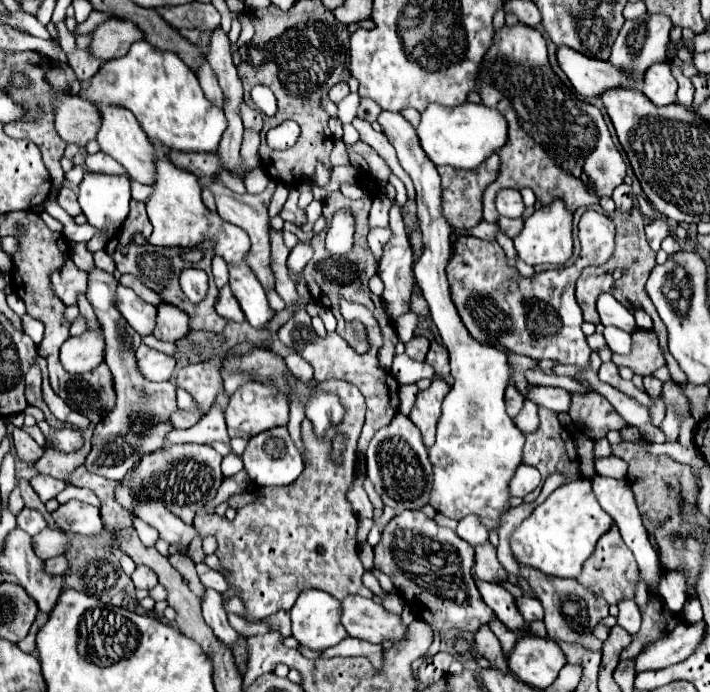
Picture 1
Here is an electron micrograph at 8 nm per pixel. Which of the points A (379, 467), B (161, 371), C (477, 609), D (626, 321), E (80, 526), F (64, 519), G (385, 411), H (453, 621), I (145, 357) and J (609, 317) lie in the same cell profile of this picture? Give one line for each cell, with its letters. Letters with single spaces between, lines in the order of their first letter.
A
B I
C H
D J
E F
G

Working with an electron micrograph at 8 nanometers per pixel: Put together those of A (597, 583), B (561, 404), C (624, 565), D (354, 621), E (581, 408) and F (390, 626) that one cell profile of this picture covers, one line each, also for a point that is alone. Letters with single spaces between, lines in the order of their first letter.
A C
B
D F
E

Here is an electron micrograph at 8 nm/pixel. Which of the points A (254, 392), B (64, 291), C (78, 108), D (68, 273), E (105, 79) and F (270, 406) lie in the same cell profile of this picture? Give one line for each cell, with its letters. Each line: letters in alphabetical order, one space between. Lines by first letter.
A F
B D
C
E

